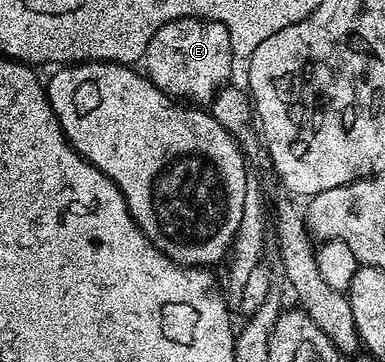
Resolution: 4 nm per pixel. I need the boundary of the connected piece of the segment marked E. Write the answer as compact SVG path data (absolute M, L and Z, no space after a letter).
M178 19L157 29L141 63L147 66L145 74L151 83L172 99L191 105L207 105L230 80L227 78L231 75L231 62L236 59L225 25L214 23L212 19Z

